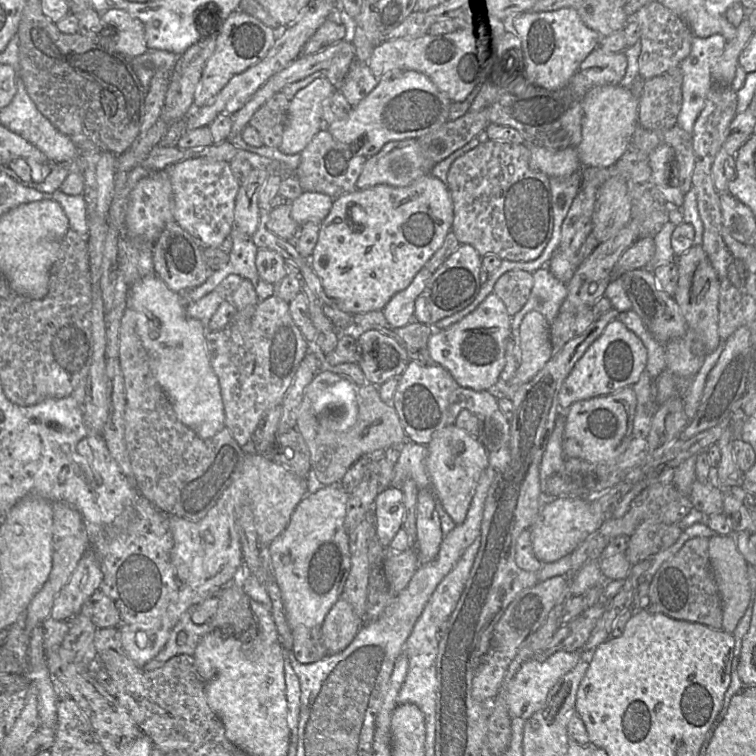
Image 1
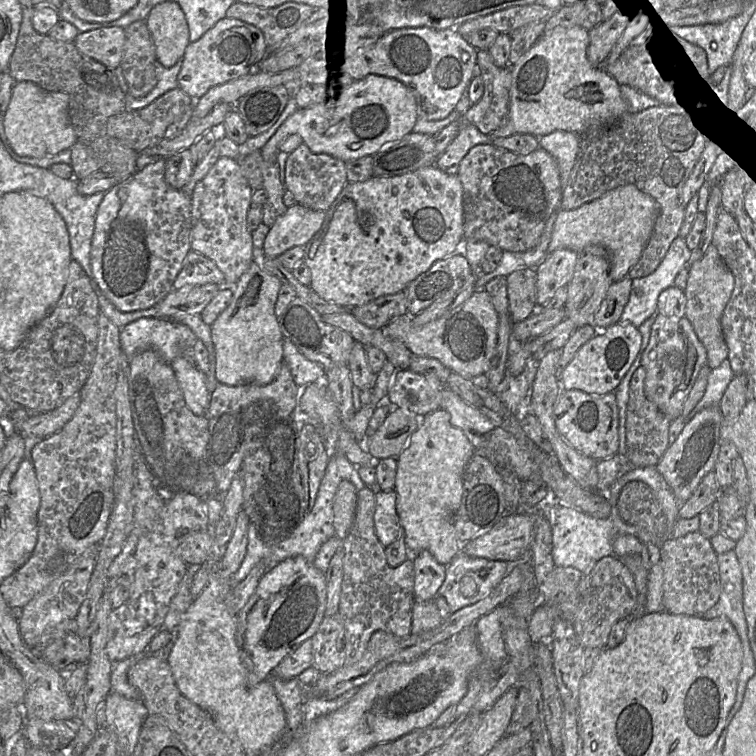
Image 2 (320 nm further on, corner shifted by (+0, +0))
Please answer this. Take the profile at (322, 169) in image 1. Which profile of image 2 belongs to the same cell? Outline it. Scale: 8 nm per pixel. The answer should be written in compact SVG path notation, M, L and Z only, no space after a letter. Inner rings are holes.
M302 143L288 154L283 183L298 204L312 210L326 212L348 183L346 163L328 154L314 153L305 143Z

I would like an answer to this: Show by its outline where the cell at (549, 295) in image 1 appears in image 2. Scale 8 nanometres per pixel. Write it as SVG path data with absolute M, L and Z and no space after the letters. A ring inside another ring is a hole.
M528 360L524 370L517 376L506 375L499 384L496 395L510 412L520 421L530 411L532 384L536 375L539 361Z

